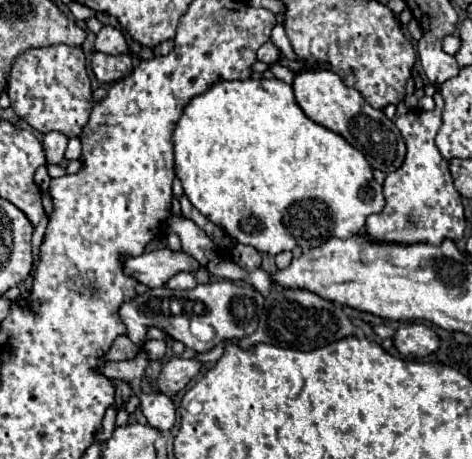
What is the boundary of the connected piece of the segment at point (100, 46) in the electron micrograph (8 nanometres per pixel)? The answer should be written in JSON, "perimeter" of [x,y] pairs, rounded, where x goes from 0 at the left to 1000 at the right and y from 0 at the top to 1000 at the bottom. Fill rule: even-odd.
{"perimeter":[[[216,59],[203,72],[203,89],[199,89],[199,107],[229,115],[229,120],[254,120],[254,115],[271,115],[271,98],[263,76],[242,63],[242,59]]]}

